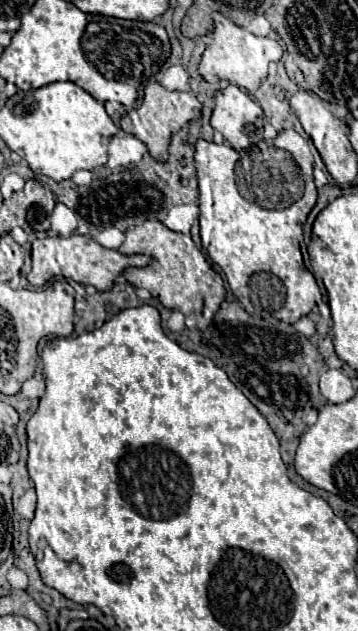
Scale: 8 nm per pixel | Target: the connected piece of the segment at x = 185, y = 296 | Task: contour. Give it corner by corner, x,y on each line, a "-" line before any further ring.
147,220
141,226
125,232
125,242
119,248
121,254
147,254
151,256
151,264
145,268
127,268
123,276
135,288
145,288
155,296
165,308
181,310
185,318
195,324
195,330
205,330
219,304
225,300
225,286
219,272
205,260
203,252
195,248
191,236
181,236
159,220

